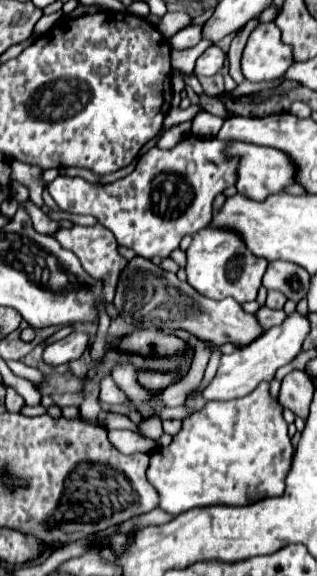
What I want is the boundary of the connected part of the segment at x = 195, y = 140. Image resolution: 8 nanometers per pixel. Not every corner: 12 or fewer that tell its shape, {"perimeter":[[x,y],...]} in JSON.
{"perimeter":[[219,139],[149,149],[109,185],[57,177],[61,211],[169,257],[235,185]]}

